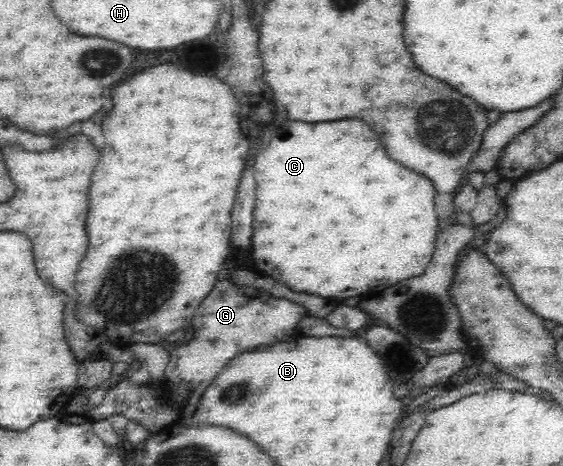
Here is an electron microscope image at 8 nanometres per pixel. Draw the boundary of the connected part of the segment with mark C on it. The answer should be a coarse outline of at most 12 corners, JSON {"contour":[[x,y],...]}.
{"contour":[[357,119],[255,157],[253,263],[347,299],[421,275],[431,179]]}

